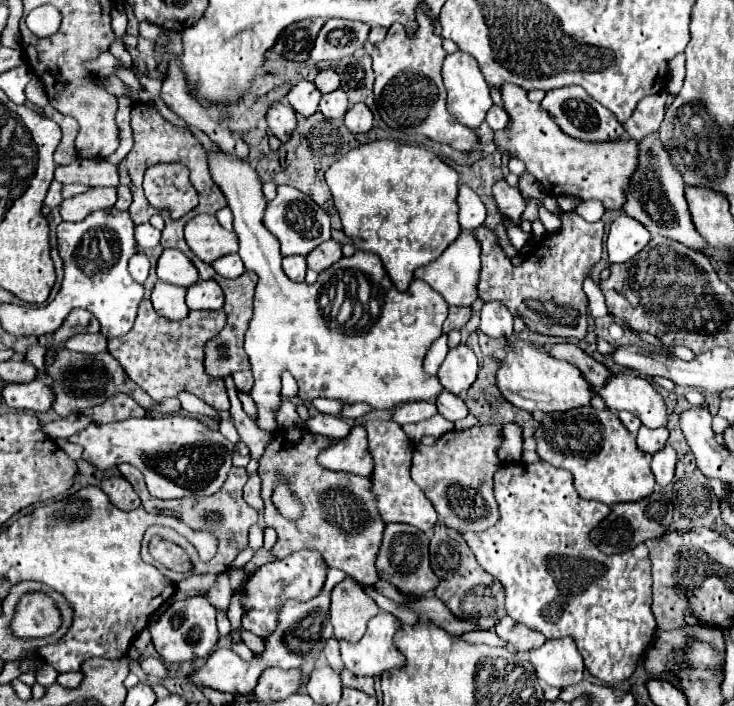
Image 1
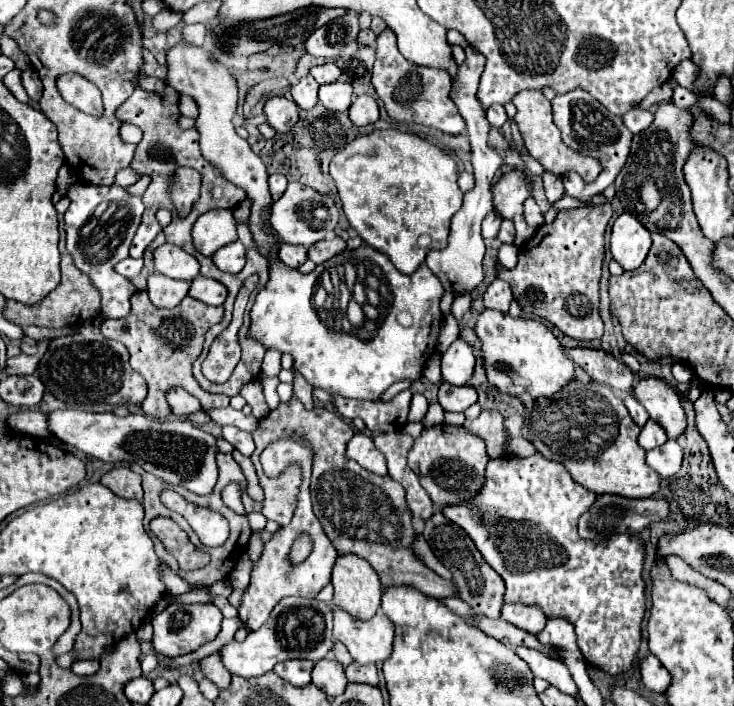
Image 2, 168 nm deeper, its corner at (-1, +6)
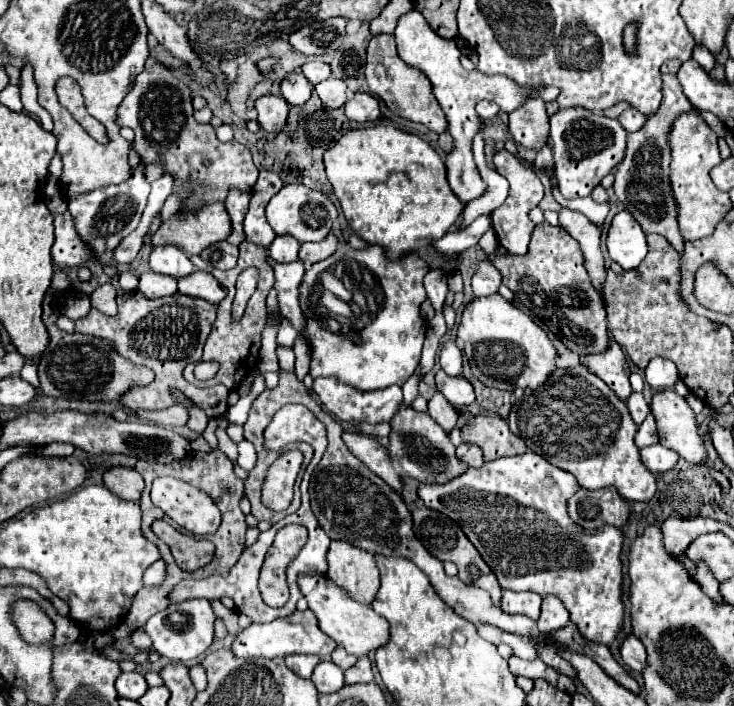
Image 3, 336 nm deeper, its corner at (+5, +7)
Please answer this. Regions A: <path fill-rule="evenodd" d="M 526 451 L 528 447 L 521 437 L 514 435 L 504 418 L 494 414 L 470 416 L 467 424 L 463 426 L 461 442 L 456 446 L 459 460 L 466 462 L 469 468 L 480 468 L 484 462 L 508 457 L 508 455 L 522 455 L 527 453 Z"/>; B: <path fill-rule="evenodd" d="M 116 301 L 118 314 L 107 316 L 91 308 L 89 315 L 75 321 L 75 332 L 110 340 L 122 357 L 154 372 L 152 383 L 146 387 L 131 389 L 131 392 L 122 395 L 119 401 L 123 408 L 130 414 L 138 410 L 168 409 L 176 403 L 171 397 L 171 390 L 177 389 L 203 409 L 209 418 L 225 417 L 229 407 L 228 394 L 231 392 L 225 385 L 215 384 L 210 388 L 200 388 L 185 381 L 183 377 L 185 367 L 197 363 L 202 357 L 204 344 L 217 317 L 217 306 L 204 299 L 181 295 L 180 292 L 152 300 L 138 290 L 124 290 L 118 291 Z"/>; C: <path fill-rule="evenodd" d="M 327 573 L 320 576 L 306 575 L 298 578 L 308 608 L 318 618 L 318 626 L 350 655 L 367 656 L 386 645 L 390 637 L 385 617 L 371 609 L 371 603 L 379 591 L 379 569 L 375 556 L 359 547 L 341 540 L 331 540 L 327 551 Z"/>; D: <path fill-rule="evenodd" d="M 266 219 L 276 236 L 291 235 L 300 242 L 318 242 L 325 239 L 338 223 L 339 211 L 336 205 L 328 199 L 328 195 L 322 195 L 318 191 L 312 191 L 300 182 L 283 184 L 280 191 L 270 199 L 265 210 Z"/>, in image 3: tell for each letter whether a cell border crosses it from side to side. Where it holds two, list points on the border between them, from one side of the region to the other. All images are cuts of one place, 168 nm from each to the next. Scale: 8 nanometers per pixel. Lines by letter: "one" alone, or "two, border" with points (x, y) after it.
A: two, border (461, 442), (469, 441), (475, 444), (483, 452), (485, 461)
B: one
C: two, border (325, 573), (335, 586), (342, 588), (355, 600), (370, 605)
D: one

